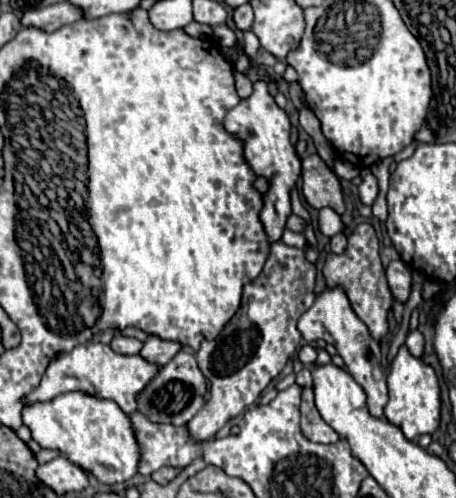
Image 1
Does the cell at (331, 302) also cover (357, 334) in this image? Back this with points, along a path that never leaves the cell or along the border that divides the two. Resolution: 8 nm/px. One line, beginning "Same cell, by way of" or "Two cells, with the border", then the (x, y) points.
Same cell, by way of (342, 335)

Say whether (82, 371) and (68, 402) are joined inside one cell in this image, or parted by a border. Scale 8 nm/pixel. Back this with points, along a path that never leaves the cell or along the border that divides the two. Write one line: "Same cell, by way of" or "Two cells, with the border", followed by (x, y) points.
Two cells, with the border (24, 404), (50, 401), (63, 393), (79, 390), (85, 391), (89, 395), (101, 397), (101, 399), (110, 399), (117, 403), (121, 411), (124, 412)

